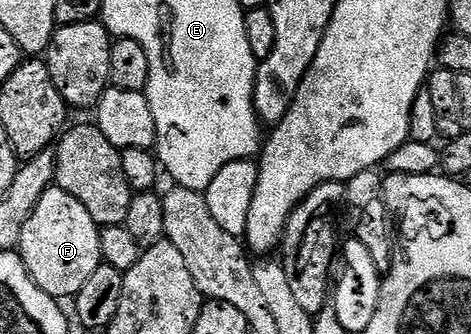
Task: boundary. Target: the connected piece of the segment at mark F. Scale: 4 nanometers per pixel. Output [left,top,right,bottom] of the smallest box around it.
[18,184,102,300]

